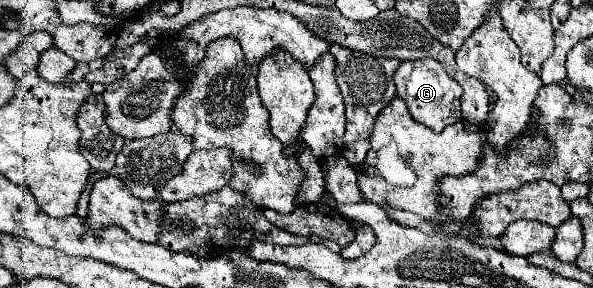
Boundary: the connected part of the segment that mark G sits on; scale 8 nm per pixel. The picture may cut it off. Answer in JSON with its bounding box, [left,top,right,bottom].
[394,58,462,132]

